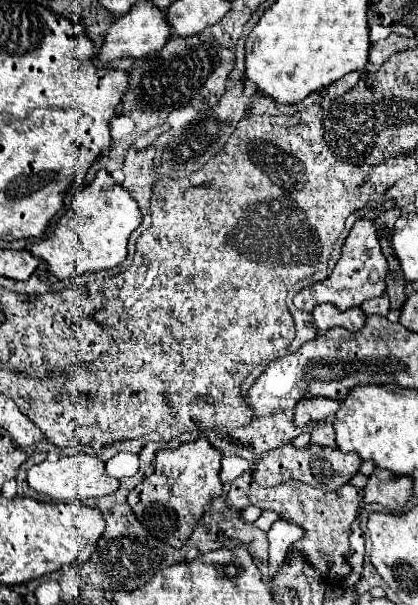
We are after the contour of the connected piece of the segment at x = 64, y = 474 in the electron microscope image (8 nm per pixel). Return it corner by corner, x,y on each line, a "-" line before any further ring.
83,451
71,457
61,457
55,463
43,461
39,465
33,465
27,473
27,483
37,493
51,495
57,501
81,501
87,497
103,497
119,489
119,481
105,473
105,463
99,457
87,455

